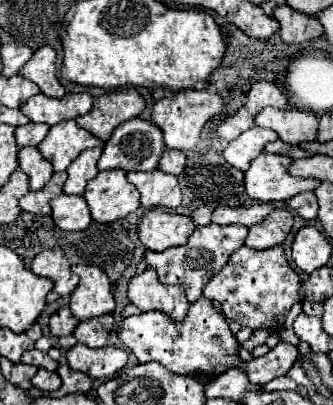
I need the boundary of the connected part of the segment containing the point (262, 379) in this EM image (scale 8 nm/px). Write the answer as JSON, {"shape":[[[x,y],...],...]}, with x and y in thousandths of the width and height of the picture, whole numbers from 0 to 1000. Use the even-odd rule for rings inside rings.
{"shape":[[[838,844],[796,879],[766,884],[754,894],[724,894],[724,909],[736,914],[748,943],[760,943],[772,953],[796,953],[820,933],[856,928],[862,914],[892,889],[892,879],[898,879],[892,854],[862,849],[862,844]]]}

